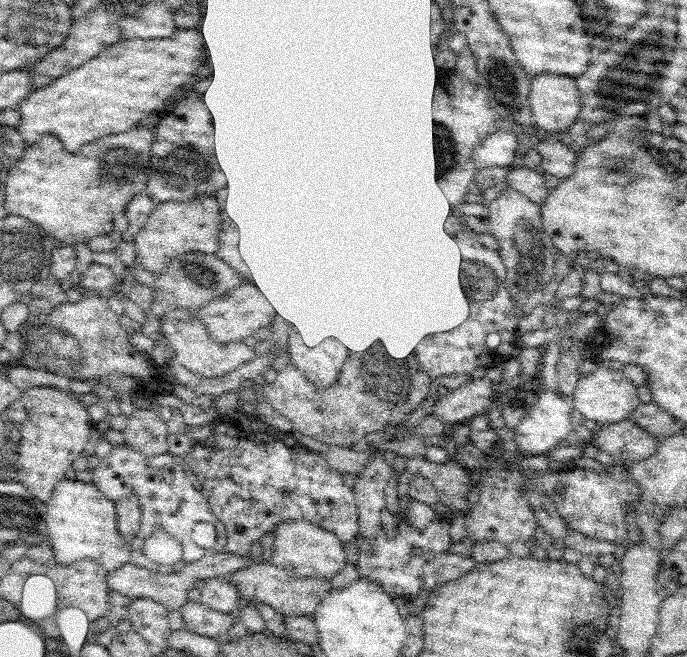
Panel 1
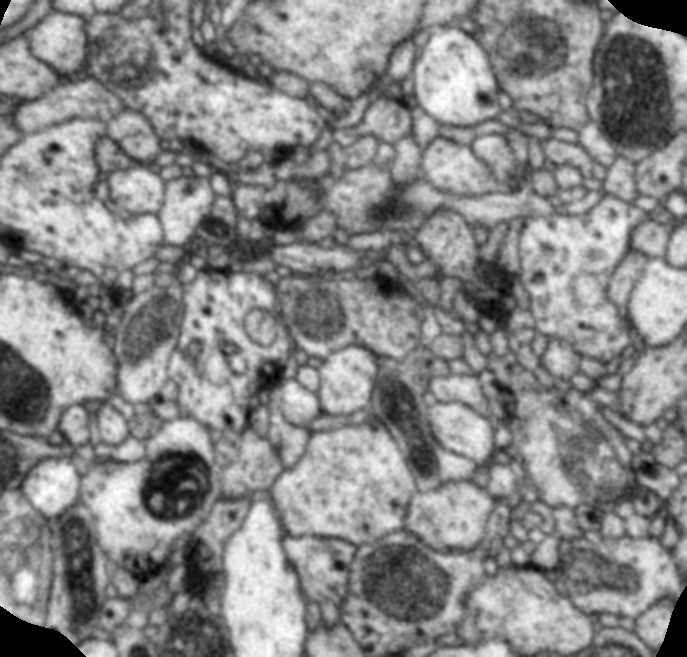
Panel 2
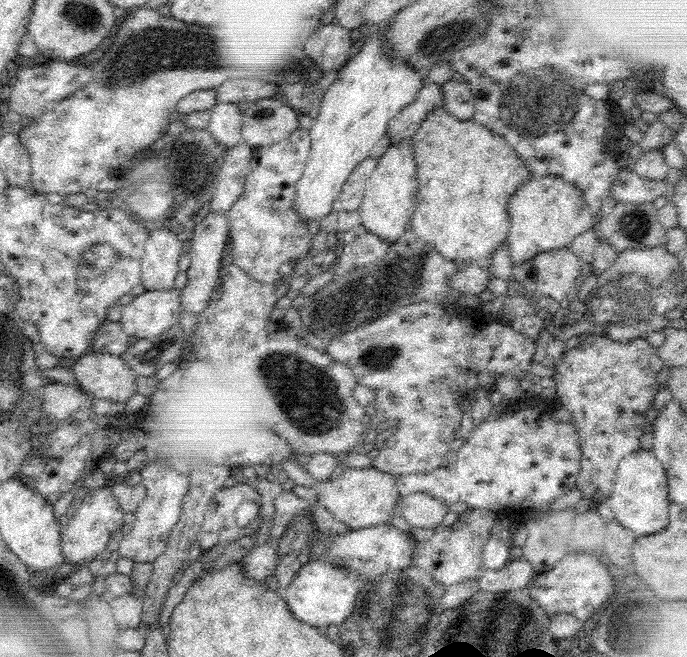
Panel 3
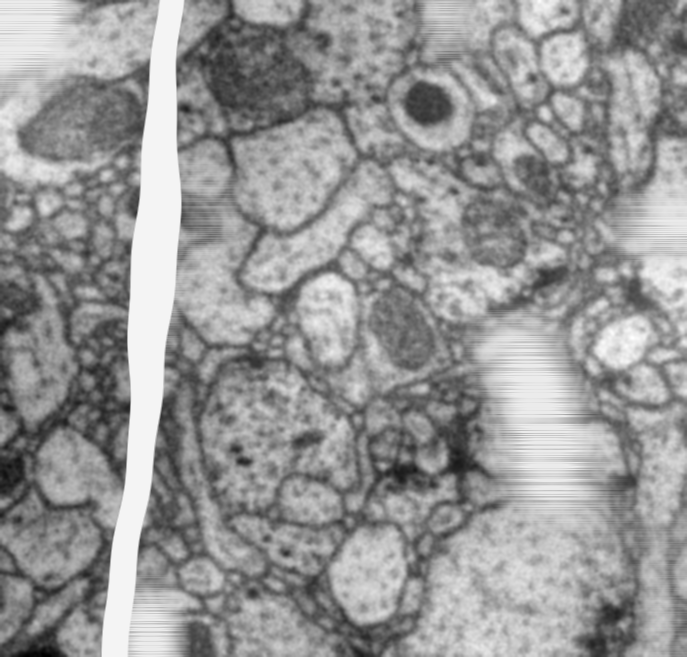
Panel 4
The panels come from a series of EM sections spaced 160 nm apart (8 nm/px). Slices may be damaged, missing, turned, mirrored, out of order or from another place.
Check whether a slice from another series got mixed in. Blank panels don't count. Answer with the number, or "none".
none

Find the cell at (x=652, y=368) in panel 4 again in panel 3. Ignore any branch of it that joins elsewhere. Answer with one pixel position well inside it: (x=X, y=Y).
(x=105, y=377)

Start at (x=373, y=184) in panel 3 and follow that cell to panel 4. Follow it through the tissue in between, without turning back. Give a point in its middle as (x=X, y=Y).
(x=329, y=305)

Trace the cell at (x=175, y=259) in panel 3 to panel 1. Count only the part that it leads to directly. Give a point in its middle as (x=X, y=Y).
(x=549, y=423)

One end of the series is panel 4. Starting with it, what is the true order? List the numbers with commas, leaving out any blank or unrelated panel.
4, 1, 2, 3

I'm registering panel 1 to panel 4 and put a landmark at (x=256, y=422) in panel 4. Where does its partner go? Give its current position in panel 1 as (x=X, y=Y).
(x=238, y=462)

